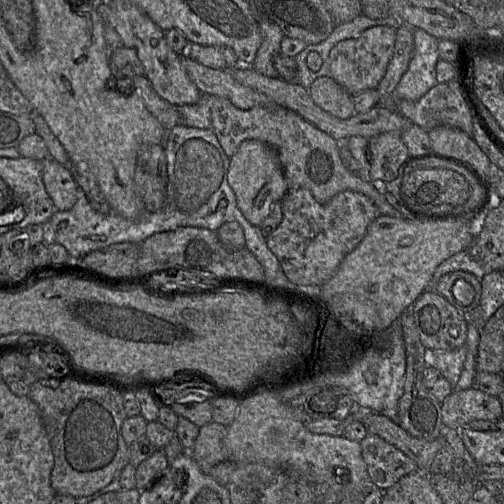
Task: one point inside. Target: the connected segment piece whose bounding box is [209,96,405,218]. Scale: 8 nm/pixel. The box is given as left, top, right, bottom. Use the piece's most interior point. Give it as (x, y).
(310, 159)

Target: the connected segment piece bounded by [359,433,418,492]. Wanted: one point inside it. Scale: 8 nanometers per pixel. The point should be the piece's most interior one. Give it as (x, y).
(385, 464)

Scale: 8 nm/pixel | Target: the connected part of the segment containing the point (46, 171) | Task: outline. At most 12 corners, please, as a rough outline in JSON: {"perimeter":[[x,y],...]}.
{"perimeter":[[47,157],[42,180],[55,211],[70,210],[78,185],[69,167]]}

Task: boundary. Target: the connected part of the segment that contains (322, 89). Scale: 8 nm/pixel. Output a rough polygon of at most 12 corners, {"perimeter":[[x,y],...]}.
{"perimeter":[[330,76],[308,88],[339,119],[355,114],[353,97]]}

